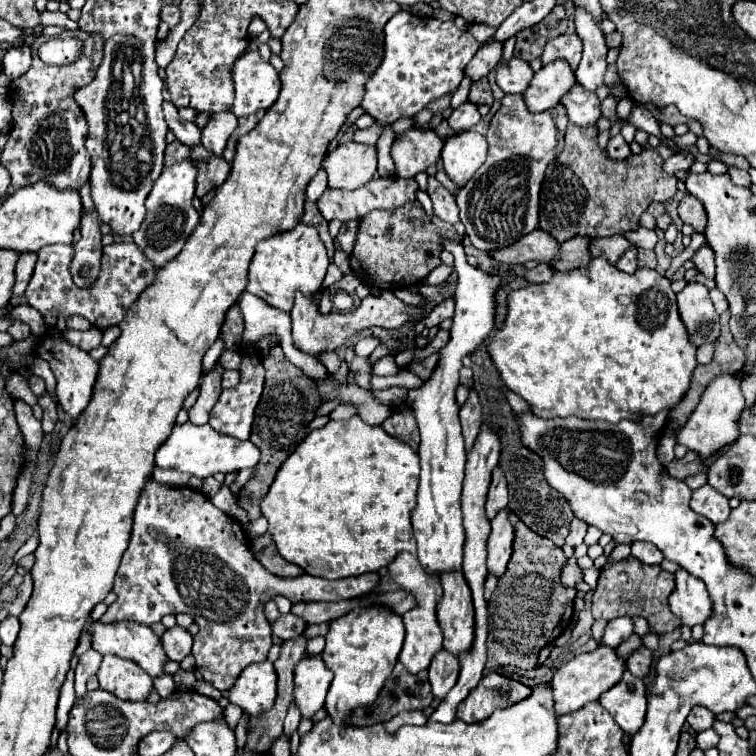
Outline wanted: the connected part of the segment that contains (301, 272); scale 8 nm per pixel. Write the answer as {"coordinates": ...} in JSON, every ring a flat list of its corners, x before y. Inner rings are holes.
{"coordinates":[[299,222,295,228,287,232,279,232,255,246,255,254,249,264,247,292,259,296,273,308,289,312,293,308,295,292,303,292,311,296,321,288,327,266,329,266,327,248,319,240,317,230,313,226]]}

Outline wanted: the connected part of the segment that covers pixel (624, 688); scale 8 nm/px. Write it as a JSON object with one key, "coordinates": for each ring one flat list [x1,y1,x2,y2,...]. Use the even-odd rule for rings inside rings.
{"coordinates":[[625,670,623,678,613,688,601,694,599,704,615,718,621,730,631,736,645,722,645,684]]}

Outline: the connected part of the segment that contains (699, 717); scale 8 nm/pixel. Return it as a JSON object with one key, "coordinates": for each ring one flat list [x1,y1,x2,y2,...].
{"coordinates":[[701,706,693,708,691,714,687,716,687,724,689,724,695,732,703,732,703,730,711,728,713,722,715,722,715,714,709,712,707,708,701,708]]}

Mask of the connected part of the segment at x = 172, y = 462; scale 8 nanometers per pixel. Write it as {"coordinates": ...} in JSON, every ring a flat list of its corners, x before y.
{"coordinates":[[191,422,173,426,169,438,159,446,155,454,155,464,161,468,173,468,197,478,207,478,217,472,239,472,243,468,253,468,259,460,257,446,249,440,237,440,231,436,217,434,209,424,195,426]]}

